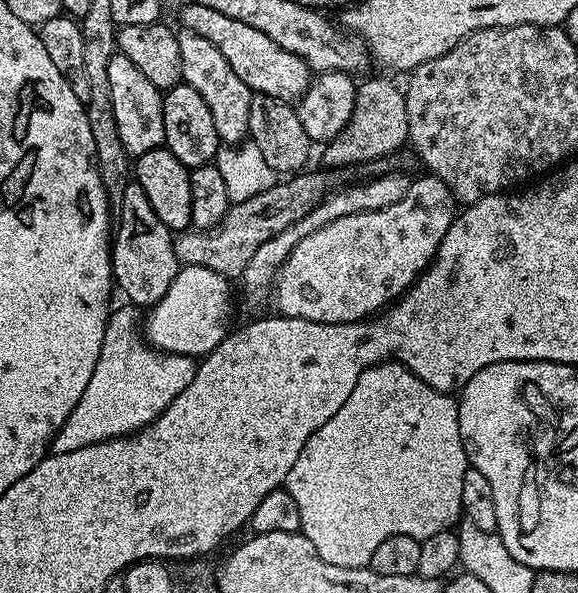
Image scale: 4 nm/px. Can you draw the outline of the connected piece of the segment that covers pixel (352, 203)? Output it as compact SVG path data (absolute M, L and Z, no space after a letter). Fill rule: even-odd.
M386 173L383 177L374 177L371 181L364 182L363 185L350 185L347 189L340 190L339 193L331 192L323 197L322 201L310 213L257 248L252 259L248 260L248 265L240 278L241 284L246 284L247 295L254 301L262 301L265 297L267 300L278 266L285 263L286 256L290 254L292 247L296 243L300 243L300 239L304 239L304 235L312 235L312 231L324 227L324 223L332 223L332 219L340 219L344 215L363 213L365 209L392 207L392 203L400 203L400 199L404 199L404 195L408 195L410 182L411 178L405 177L402 173Z

